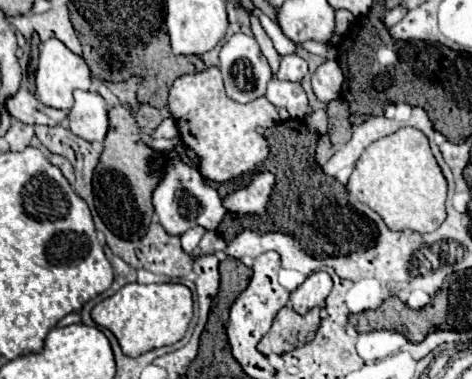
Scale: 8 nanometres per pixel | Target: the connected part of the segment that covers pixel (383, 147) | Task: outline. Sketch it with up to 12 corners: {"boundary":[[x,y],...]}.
{"boundary":[[427,136],[375,140],[347,192],[389,230],[437,230],[447,182]]}

